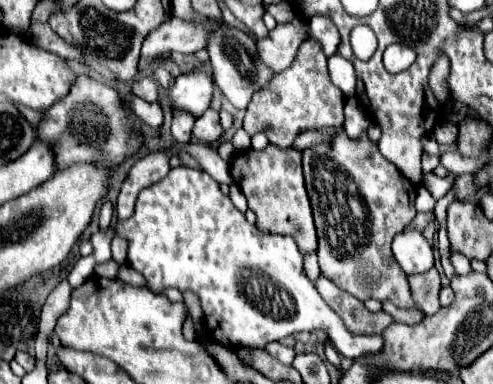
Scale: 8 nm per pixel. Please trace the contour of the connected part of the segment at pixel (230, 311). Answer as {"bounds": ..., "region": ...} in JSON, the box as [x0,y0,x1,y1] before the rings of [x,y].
{"bounds":[115,168,383,360],"region":[[[173,168],[161,182],[141,190],[133,216],[115,222],[115,234],[127,240],[127,264],[143,274],[151,292],[163,294],[163,290],[167,288],[177,288],[181,292],[191,290],[193,294],[197,294],[207,336],[213,336],[213,340],[221,346],[263,348],[267,342],[283,340],[303,330],[323,328],[335,350],[339,350],[347,358],[357,360],[367,352],[379,352],[383,348],[383,338],[379,334],[355,336],[343,326],[341,318],[325,304],[317,288],[305,276],[303,256],[291,236],[259,232],[233,206],[229,196],[219,190],[217,180],[213,180],[203,170]]]}

